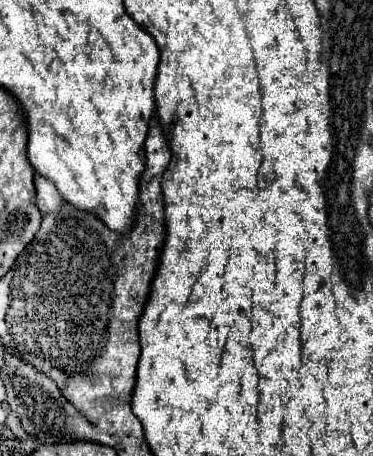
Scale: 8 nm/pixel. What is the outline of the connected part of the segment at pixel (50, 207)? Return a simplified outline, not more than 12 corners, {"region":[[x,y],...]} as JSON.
{"region":[[36,174],[36,198],[42,216],[56,214],[64,200],[56,186]]}

